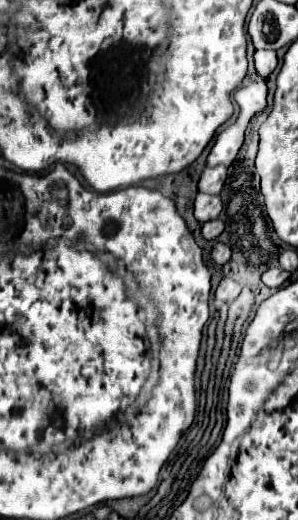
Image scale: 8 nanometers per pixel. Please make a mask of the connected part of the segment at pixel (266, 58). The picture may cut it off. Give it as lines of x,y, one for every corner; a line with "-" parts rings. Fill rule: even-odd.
257,50
255,52
255,68
257,74
267,78
277,68
277,54
275,50

